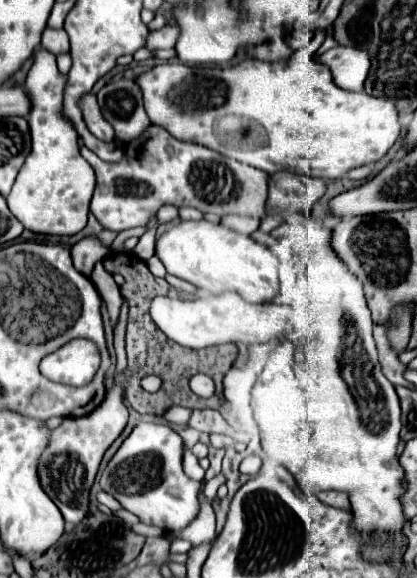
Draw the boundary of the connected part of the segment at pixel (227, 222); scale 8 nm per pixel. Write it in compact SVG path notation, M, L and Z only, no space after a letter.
M230 214L230 216L224 216L224 226L236 230L236 232L242 232L242 234L252 234L254 230L258 230L260 226L260 220L254 218L254 216L240 216L240 214Z

